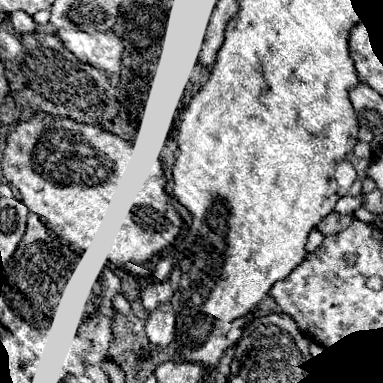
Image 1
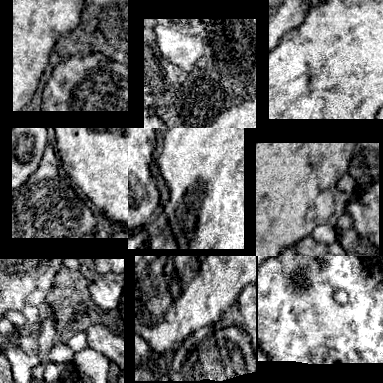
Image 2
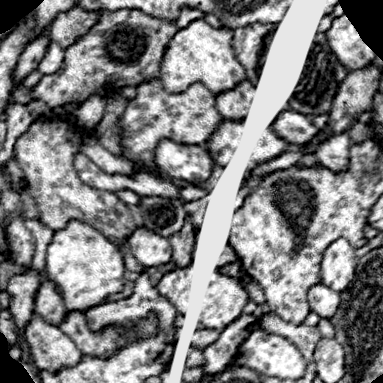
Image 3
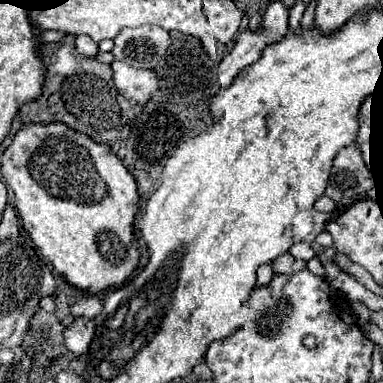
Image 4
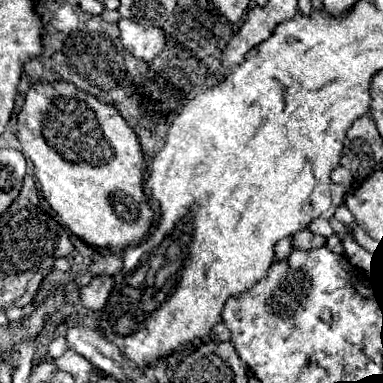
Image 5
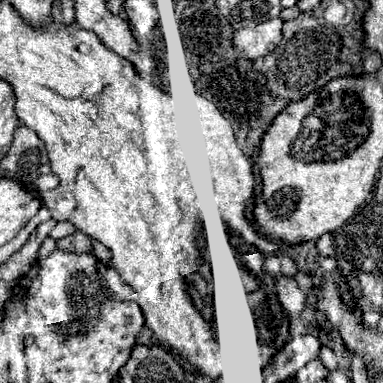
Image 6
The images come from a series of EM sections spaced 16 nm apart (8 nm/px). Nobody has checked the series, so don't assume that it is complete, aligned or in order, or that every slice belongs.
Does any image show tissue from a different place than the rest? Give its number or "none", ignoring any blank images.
3

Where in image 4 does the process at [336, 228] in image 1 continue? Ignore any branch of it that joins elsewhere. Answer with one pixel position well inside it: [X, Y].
[286, 264]

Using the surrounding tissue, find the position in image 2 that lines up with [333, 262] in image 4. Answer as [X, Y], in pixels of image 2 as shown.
[355, 245]

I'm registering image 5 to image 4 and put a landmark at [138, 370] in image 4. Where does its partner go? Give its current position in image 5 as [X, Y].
[157, 326]

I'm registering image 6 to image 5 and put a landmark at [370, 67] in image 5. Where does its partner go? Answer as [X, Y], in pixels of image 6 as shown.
[8, 74]

